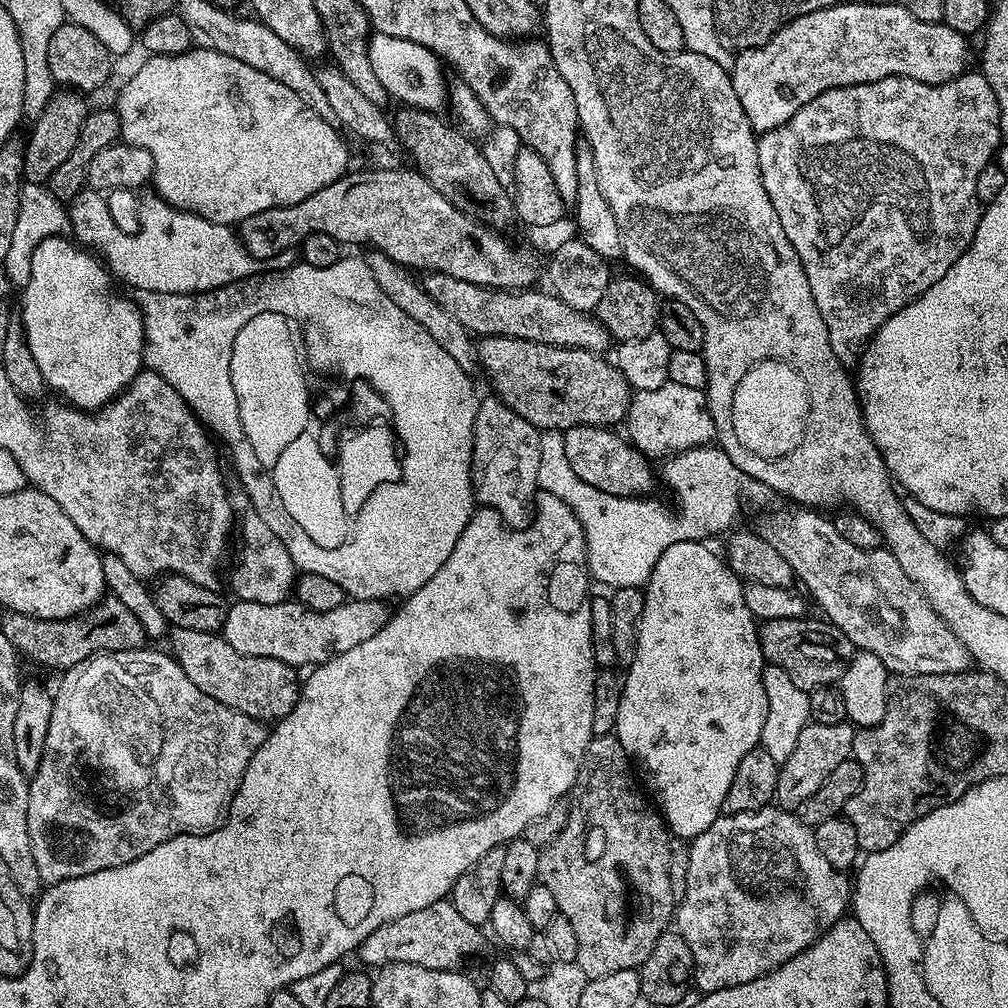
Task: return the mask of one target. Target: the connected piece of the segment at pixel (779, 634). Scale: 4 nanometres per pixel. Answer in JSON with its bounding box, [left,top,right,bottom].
[757,616,856,693]

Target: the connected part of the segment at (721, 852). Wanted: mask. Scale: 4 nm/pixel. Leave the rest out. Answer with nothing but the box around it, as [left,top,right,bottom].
[674,806,850,993]

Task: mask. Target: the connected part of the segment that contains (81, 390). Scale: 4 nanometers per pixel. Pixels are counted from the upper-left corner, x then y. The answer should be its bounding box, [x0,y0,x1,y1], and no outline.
[18,235,144,410]

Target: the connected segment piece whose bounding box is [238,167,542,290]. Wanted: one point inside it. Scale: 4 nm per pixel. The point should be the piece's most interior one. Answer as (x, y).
(397, 210)

